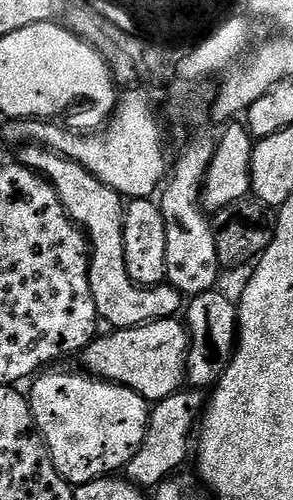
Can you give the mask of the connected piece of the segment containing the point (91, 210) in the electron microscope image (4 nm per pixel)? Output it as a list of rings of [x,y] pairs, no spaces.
[[[29,144],[20,147],[18,152],[18,163],[22,164],[25,168],[32,168],[33,171],[47,179],[47,181],[54,186],[56,194],[61,198],[61,202],[65,206],[68,216],[70,216],[80,228],[86,231],[87,239],[91,246],[89,286],[93,290],[93,302],[97,306],[99,317],[113,322],[113,326],[116,329],[140,328],[143,324],[152,324],[158,320],[170,320],[178,317],[180,313],[184,311],[184,296],[175,288],[172,288],[170,284],[164,282],[154,286],[144,286],[135,284],[133,278],[129,278],[129,270],[125,266],[123,245],[121,243],[125,200],[117,190],[105,186],[105,182],[101,182],[96,176],[89,174],[89,170],[85,170],[85,166],[81,166],[77,162],[73,162],[64,156],[58,156],[57,153],[49,151],[48,148],[41,148],[38,144]]]

